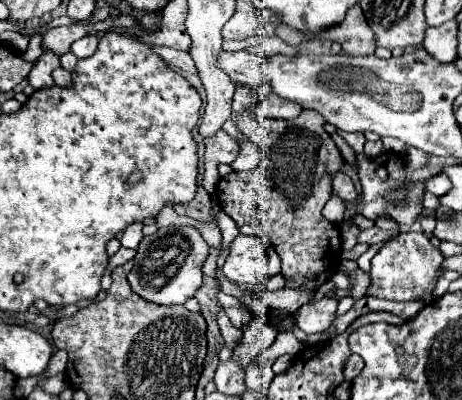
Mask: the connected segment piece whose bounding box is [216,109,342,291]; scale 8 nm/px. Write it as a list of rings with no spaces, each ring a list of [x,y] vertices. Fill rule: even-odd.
[[[302,109],[302,113],[296,119],[290,119],[290,121],[262,119],[260,123],[274,125],[274,139],[270,137],[272,143],[268,143],[262,149],[266,151],[266,155],[262,157],[256,169],[238,171],[238,173],[232,171],[230,175],[222,177],[216,185],[216,197],[218,197],[220,207],[228,215],[234,215],[234,221],[240,233],[254,233],[262,229],[268,233],[268,239],[274,243],[276,253],[282,259],[282,273],[288,279],[286,287],[316,291],[332,275],[332,269],[336,271],[336,263],[340,261],[340,245],[342,245],[340,231],[336,229],[334,223],[324,219],[322,207],[330,199],[330,175],[342,169],[342,155],[338,147],[334,145],[332,137],[324,131],[326,121],[316,111]]]

